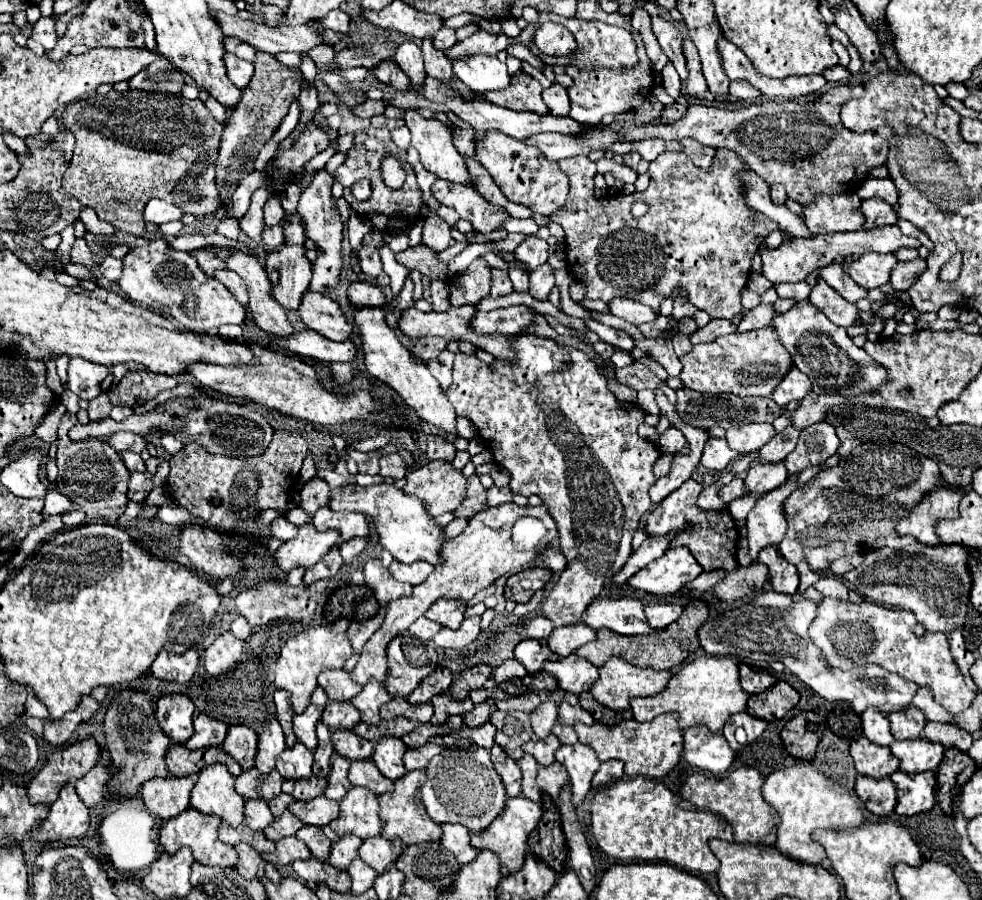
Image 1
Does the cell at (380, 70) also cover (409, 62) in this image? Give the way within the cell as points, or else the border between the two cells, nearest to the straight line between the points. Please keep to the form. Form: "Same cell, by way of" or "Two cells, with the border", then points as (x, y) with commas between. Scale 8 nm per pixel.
Two cells, with the border (396, 62), (400, 65), (400, 68), (409, 76), (409, 79), (412, 81), (412, 85), (410, 86), (411, 90)

